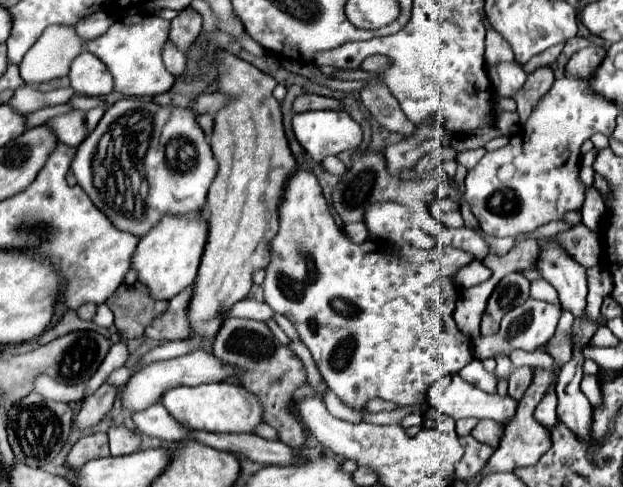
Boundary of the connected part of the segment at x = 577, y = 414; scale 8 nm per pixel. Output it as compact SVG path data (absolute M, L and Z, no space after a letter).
M583 346L573 348L573 358L563 366L557 380L557 416L581 438L589 438L591 430L591 404L581 392L579 384L583 380Z

